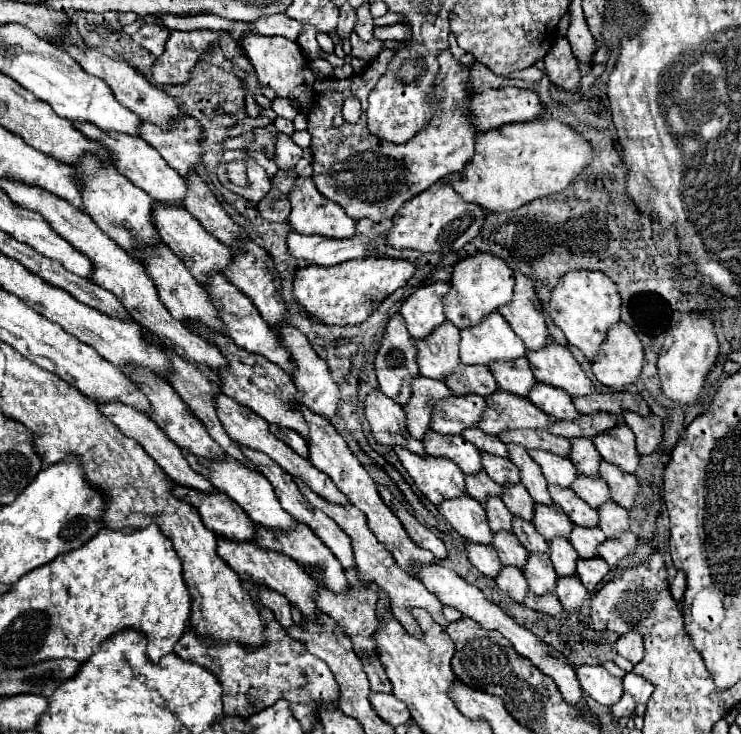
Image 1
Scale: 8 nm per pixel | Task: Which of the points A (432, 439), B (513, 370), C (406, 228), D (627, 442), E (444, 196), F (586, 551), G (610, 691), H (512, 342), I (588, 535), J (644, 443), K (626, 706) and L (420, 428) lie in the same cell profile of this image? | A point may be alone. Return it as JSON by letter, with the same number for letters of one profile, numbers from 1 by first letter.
{"A":1,"B":2,"C":3,"D":4,"E":3,"F":5,"G":6,"H":7,"I":5,"J":8,"K":9,"L":10}

